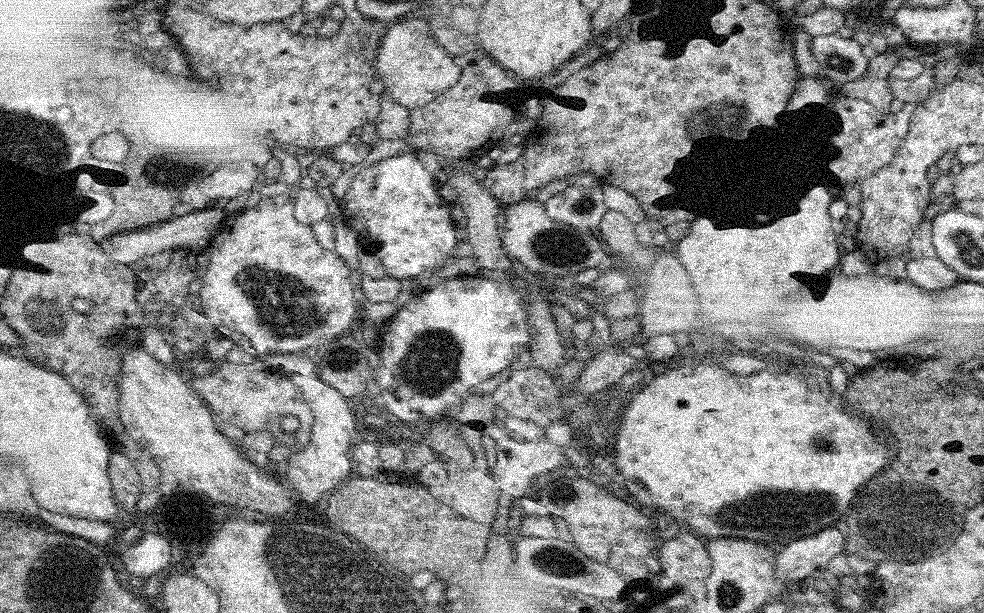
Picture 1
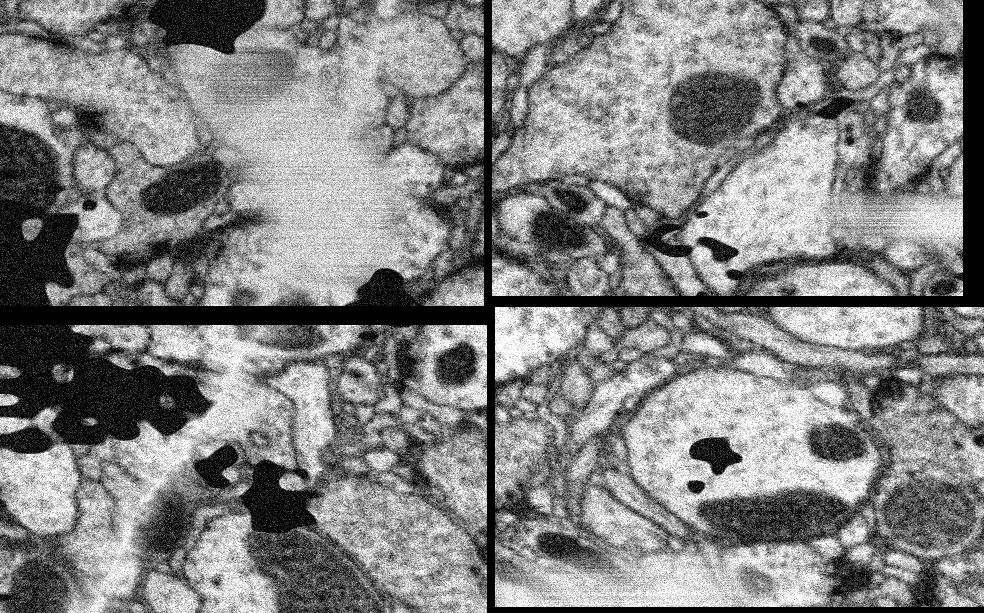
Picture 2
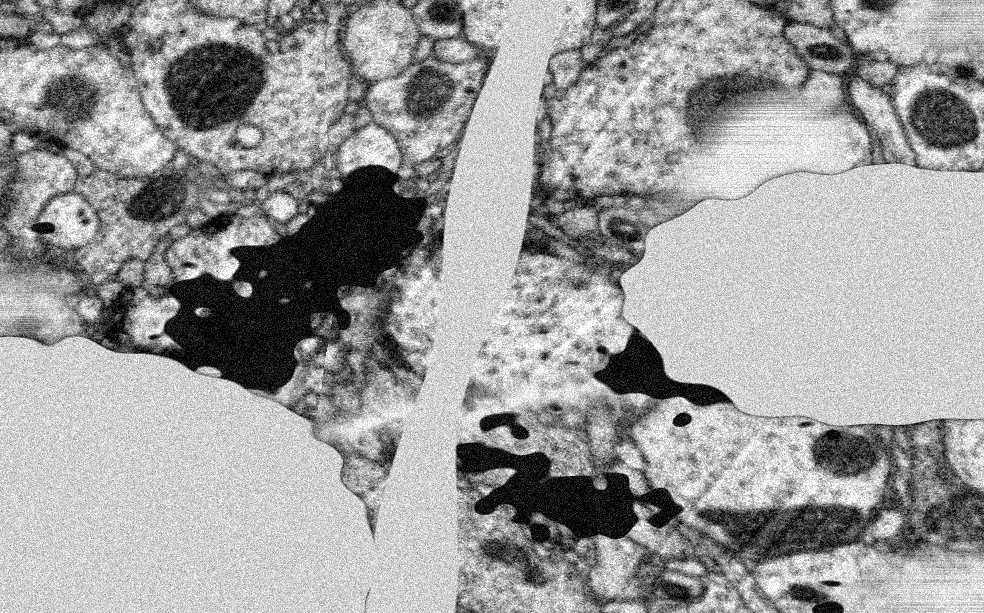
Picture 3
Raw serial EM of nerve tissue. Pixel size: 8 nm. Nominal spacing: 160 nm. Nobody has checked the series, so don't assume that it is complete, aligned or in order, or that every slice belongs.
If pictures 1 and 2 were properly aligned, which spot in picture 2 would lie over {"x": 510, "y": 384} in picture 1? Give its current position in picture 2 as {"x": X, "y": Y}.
{"x": 530, "y": 378}

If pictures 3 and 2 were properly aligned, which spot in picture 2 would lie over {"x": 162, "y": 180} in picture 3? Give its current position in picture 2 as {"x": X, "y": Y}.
{"x": 189, "y": 177}

